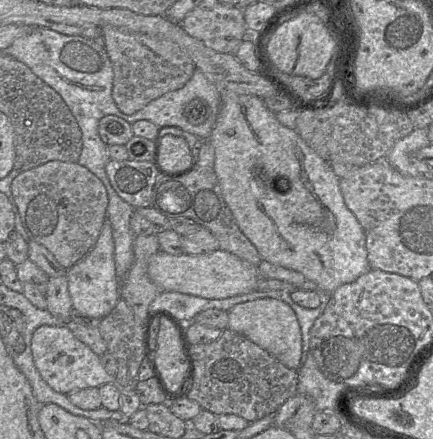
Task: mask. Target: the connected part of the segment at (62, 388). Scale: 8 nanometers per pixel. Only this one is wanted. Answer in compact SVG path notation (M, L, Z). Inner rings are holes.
M65 325L38 327L31 339L31 352L34 365L41 377L53 390L59 393L68 395L84 388L99 388L104 384L114 384L120 392L120 411L125 418L129 418L142 407L136 392L120 385L115 376L107 373L101 363L100 356L77 339Z

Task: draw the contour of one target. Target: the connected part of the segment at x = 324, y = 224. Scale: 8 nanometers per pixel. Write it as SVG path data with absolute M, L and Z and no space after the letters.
M220 91L220 95L221 106L208 138L215 151L213 171L217 176L223 198L231 210L237 225L256 247L262 260L300 272L307 279L316 283L319 291L329 294L333 293L341 285L355 281L370 270L364 231L357 218L347 208L340 190L340 179L333 172L330 164L316 154L294 129L289 129L280 124L276 118L276 114L266 107L263 99L254 95L237 94L232 91Z

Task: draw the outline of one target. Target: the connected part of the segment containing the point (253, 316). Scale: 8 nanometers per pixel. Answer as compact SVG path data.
M262 298L235 305L228 311L228 328L248 338L286 367L299 370L302 354L301 328L295 312L285 302Z

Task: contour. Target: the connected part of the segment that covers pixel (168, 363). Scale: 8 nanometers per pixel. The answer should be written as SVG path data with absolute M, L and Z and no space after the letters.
M169 317L159 323L155 362L169 390L176 390L184 382L189 363L185 343L178 325Z

